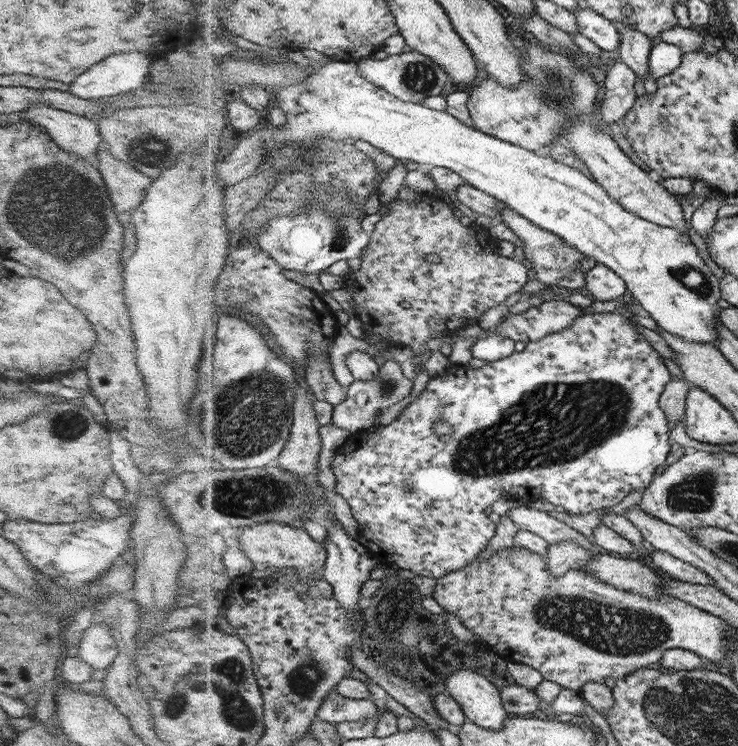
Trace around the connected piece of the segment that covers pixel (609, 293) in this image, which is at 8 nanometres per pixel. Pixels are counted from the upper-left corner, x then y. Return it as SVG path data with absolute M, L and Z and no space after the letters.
M605 265L594 266L592 270L585 273L587 284L585 287L593 295L594 300L608 302L627 292L627 286L620 275L616 275Z

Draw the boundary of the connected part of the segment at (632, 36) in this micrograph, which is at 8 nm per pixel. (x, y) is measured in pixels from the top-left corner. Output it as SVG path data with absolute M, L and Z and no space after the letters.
M630 26L619 27L620 48L618 48L619 62L637 72L638 79L646 82L649 75L648 62L652 51L650 38Z

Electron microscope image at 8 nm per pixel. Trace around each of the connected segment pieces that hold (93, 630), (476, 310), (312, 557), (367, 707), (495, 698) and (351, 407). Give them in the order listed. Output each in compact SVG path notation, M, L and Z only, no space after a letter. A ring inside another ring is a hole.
M95 622L83 632L78 656L94 670L109 668L118 654L111 626Z
M435 192L419 195L418 199L412 203L406 203L406 201L396 199L392 204L392 211L390 211L386 217L382 218L377 223L376 227L376 230L372 234L372 242L365 249L362 257L362 268L356 272L355 276L345 280L344 288L350 290L357 303L357 309L352 315L363 322L366 333L377 334L386 340L389 340L390 344L410 348L416 355L424 354L424 352L428 350L426 347L428 340L434 340L434 338L439 338L439 336L443 336L444 338L446 335L458 332L462 327L469 328L478 324L479 318L484 316L484 313L487 310L503 303L504 300L510 298L512 294L520 292L532 275L532 270L525 262L519 262L513 257L499 254L499 251L497 250L498 239L490 235L488 230L475 224L468 228L462 226L458 217L452 214L452 208L450 208L450 205L448 205L447 202L444 202L442 197ZM428 254L437 254L441 258L440 263L432 264L432 262L429 262L426 259Z
M265 522L254 527L244 528L226 537L226 540L238 541L257 567L296 568L304 574L324 572L329 559L329 550L318 540L314 540L302 526L295 527L283 522Z
M335 688L327 698L327 701L319 710L322 720L334 724L344 722L358 722L377 716L381 710L374 699L356 700L342 696Z
M471 669L453 670L447 678L448 694L458 702L468 721L490 730L503 729L503 724L508 720L508 711L503 706L502 695L499 689L488 681L487 677Z
M387 360L381 366L381 373L377 379L356 380L351 384L348 391L350 398L335 407L333 422L338 426L351 430L355 435L360 435L367 428L376 426L382 412L386 412L392 406L404 402L412 394L412 390L414 390L414 378L408 378L397 361Z

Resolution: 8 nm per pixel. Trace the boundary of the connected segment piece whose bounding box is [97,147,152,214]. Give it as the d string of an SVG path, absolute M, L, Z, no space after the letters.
M108 149L97 152L102 178L108 187L115 211L132 212L143 200L151 178L136 167L117 159Z

